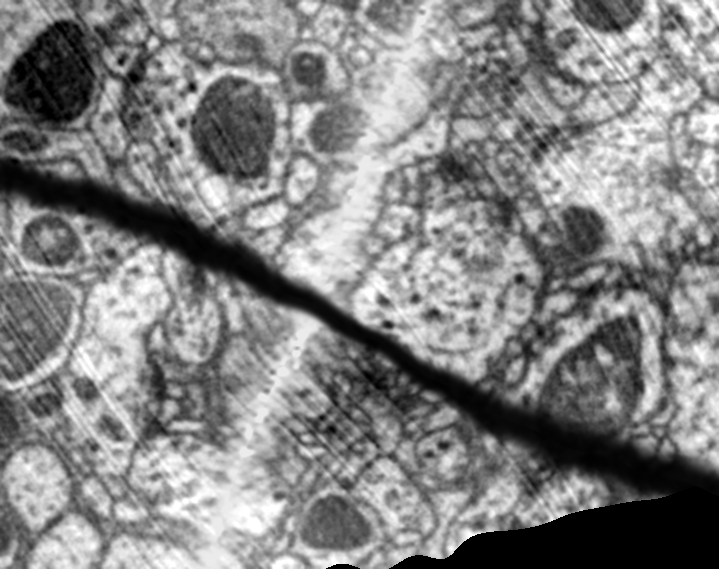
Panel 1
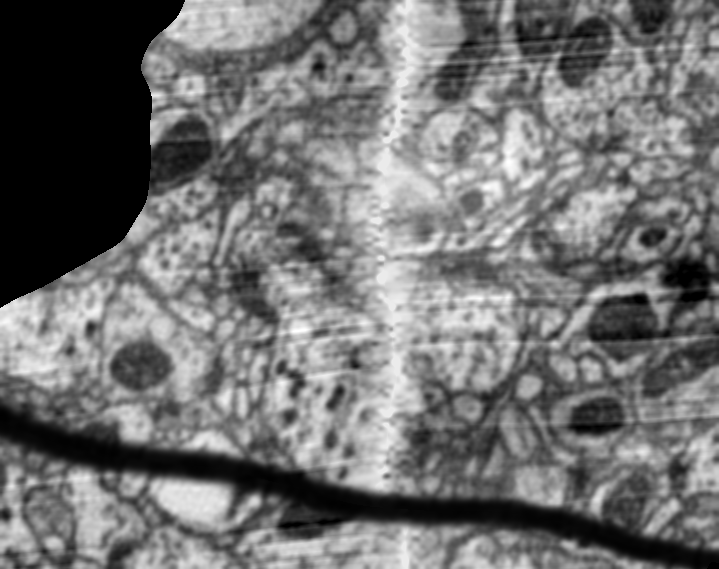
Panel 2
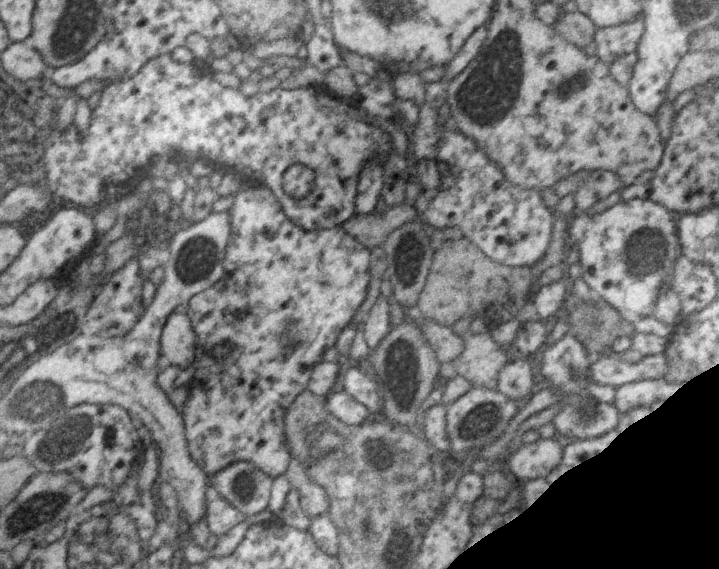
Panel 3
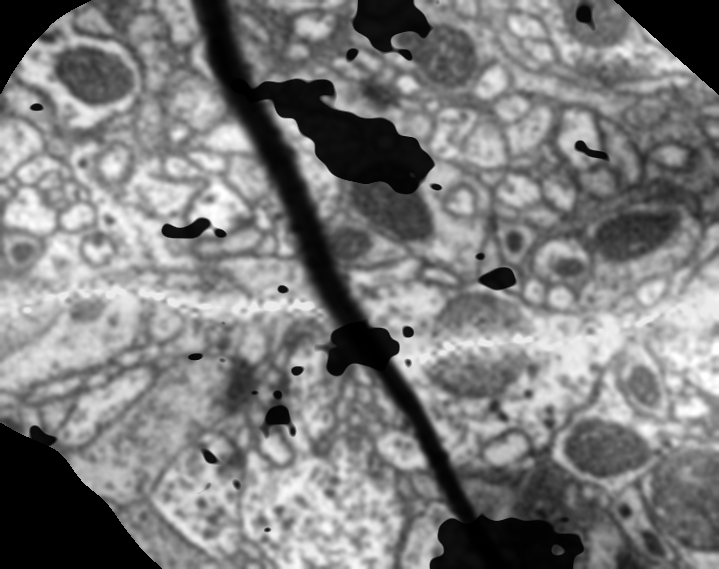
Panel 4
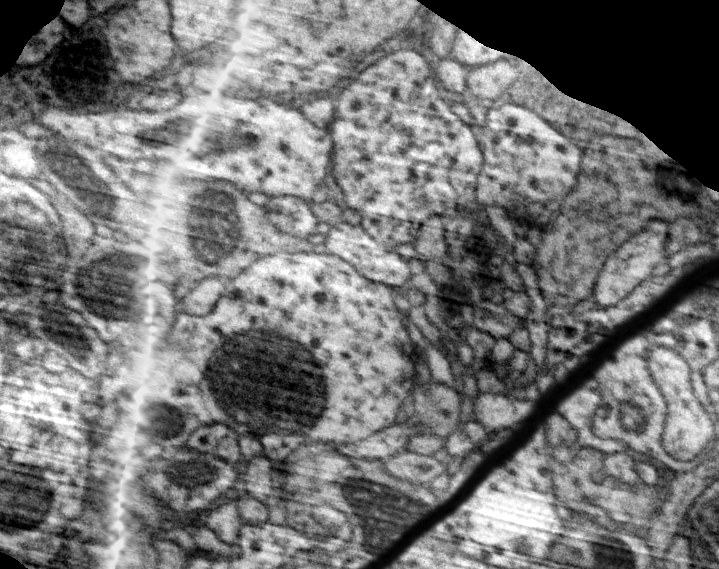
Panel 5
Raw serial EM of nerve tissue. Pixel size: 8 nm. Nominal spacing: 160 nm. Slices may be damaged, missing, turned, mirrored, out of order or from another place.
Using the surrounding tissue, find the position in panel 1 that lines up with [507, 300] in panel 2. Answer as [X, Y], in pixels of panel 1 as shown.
[279, 252]

